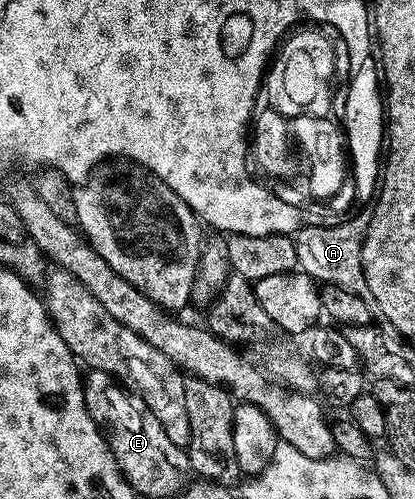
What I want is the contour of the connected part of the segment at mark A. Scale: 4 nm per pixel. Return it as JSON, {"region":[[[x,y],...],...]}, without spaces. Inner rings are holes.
{"region":[[[364,211],[364,213],[358,213],[355,215],[355,217],[347,216],[345,219],[347,221],[342,221],[339,223],[339,225],[310,225],[310,223],[303,224],[302,228],[298,230],[296,236],[294,237],[294,246],[296,247],[296,255],[298,256],[298,269],[301,270],[301,272],[307,273],[310,277],[314,278],[315,282],[321,283],[322,285],[335,285],[336,287],[344,287],[344,291],[348,291],[352,295],[356,295],[360,299],[364,299],[364,303],[368,303],[369,305],[374,305],[374,296],[372,295],[372,291],[368,291],[368,283],[364,279],[364,267],[362,266],[362,248],[364,247],[364,239],[366,238],[366,232],[368,231],[368,227],[370,226],[370,213]]]}

